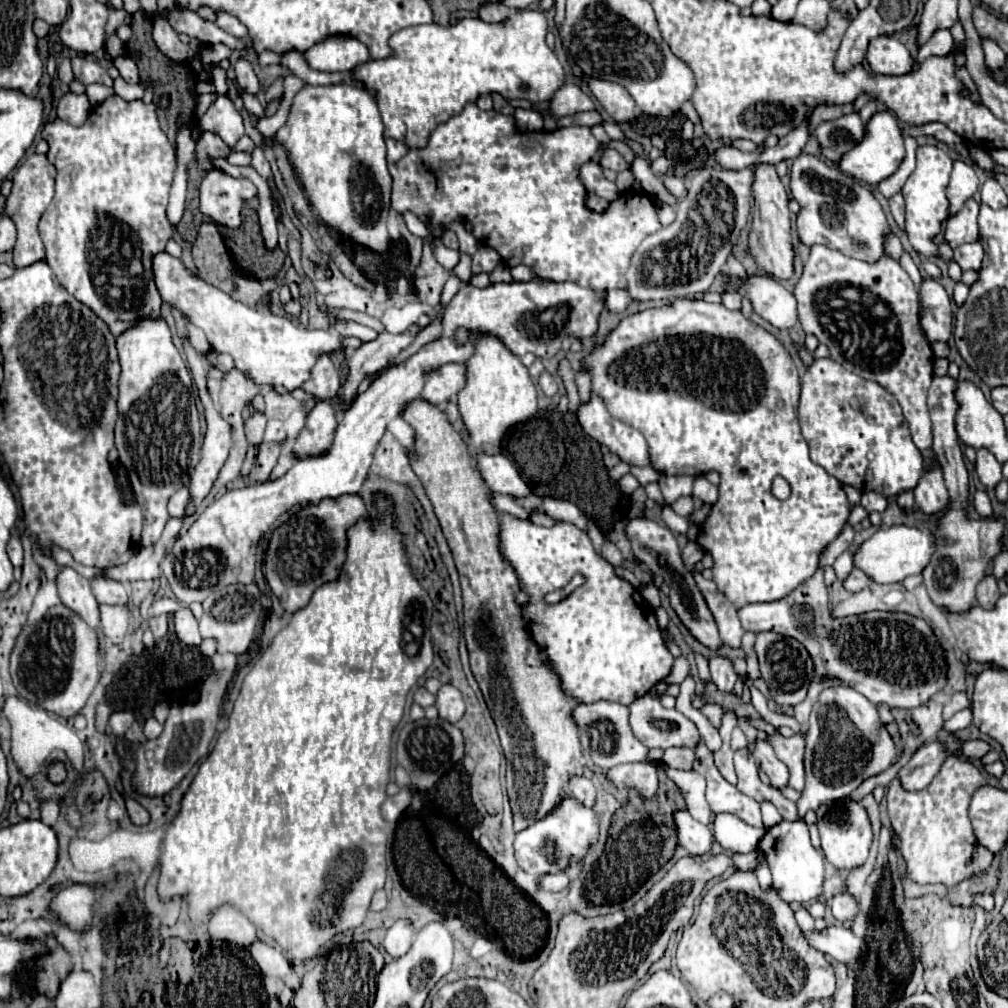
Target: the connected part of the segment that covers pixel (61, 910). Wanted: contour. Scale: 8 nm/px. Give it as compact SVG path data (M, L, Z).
M72 885L54 897L52 909L68 927L84 929L90 925L94 903L94 891L88 885Z

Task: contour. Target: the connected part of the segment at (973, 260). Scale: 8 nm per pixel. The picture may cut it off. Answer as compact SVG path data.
M976 241L976 243L966 243L966 245L956 247L952 261L956 261L962 267L962 271L970 271L970 269L978 271L982 263L982 255L984 255L982 245L978 245Z

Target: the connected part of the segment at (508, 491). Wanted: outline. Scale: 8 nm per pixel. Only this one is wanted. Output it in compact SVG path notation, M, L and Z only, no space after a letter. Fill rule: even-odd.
M478 453L478 469L494 493L510 495L514 499L524 499L532 495L530 485L522 479L514 461L506 455Z

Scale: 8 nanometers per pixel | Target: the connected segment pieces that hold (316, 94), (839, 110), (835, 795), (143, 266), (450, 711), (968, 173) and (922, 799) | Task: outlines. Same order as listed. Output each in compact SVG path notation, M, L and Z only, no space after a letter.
M304 85L292 103L286 125L276 133L278 141L286 147L294 169L304 183L314 213L318 219L334 227L336 231L352 237L356 243L366 245L374 251L386 251L390 235L386 231L386 215L390 211L390 187L392 177L386 169L386 147L384 147L384 123L376 101L358 87L352 85Z
M848 103L848 105L818 105L812 115L810 115L810 129L814 129L820 121L830 121L830 119L838 119L846 113L852 113L854 111L854 105Z
M840 683L824 689L810 713L810 727L806 733L806 787L798 799L798 815L804 817L808 809L818 809L824 801L848 797L864 779L882 773L896 759L892 737L886 733L878 717L876 705L866 701L860 693Z
M118 95L108 97L106 101L102 101L98 107L94 107L86 119L84 125L74 127L62 119L54 119L50 123L44 125L42 129L42 137L48 141L50 149L48 149L48 161L56 167L56 193L54 199L50 203L50 207L46 209L46 213L40 217L38 223L38 233L46 245L46 263L52 267L52 271L56 273L58 281L62 283L62 287L72 293L78 301L82 301L84 305L88 305L90 309L94 309L94 313L98 313L98 317L102 317L108 325L110 331L114 335L126 331L130 325L134 325L134 321L140 321L142 317L160 317L160 295L158 289L154 285L154 275L152 275L152 259L154 255L162 253L168 239L174 233L174 225L168 221L166 217L166 207L168 207L168 191L172 185L172 175L174 175L174 167L176 167L176 159L174 159L174 145L168 141L166 133L160 127L158 115L156 115L156 107L154 103L146 105L144 101L124 101Z
M442 685L436 695L436 707L440 717L450 723L458 723L464 715L464 699L462 693L452 685Z
M954 161L954 169L950 175L948 185L948 199L950 199L950 213L956 213L966 199L970 199L978 191L978 177L970 163Z
M950 755L944 761L936 779L922 791L906 791L898 777L890 781L886 791L888 815L900 841L898 851L906 861L912 881L920 885L942 883L946 887L954 887L990 867L994 853L978 843L968 815L972 795L984 785L986 777L978 771L978 767L972 761L956 755Z

